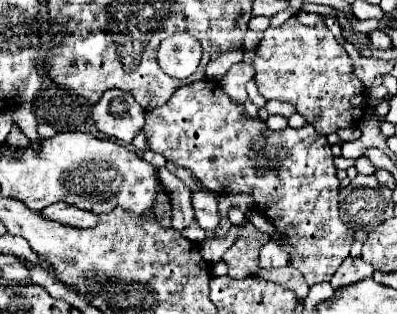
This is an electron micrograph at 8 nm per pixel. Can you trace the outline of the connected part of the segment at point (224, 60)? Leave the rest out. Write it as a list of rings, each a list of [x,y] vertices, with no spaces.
[[[231,50],[227,54],[221,54],[217,60],[211,60],[205,68],[205,76],[219,82],[223,78],[223,74],[237,62],[243,60],[243,50]]]

